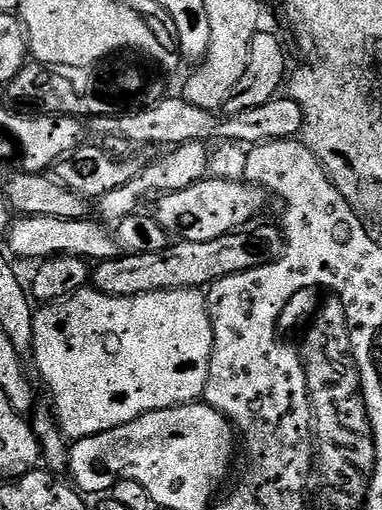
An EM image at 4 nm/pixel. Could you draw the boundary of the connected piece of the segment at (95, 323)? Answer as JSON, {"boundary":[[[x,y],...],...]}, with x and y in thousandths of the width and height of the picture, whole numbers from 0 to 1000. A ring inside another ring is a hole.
{"boundary":[[[471,565],[455,573],[398,573],[372,580],[283,580],[251,569],[215,569],[162,588],[110,594],[94,606],[97,657],[86,663],[84,700],[97,702],[97,722],[118,743],[123,759],[139,767],[136,798],[162,845],[183,865],[199,867],[220,855],[257,855],[293,839],[322,835],[387,808],[455,800],[471,792],[500,792],[524,786],[537,775],[547,720],[558,700],[558,633],[547,622],[547,598],[524,571],[500,565]]]}

